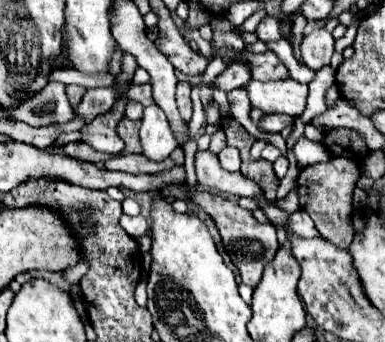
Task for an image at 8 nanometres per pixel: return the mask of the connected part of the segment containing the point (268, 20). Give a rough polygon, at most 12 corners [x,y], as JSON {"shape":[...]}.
{"shape":[[264,16],[256,28],[262,42],[280,40],[280,18]]}

